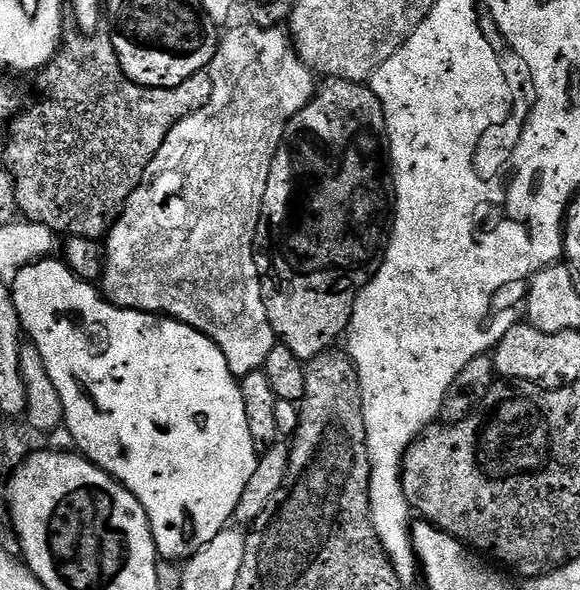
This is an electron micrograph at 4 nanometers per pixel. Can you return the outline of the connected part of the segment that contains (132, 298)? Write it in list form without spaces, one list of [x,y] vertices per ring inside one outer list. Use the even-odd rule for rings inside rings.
[[[256,25],[229,27],[221,35],[218,50],[214,53],[208,69],[212,76],[212,100],[208,100],[208,104],[204,104],[204,108],[200,108],[192,116],[180,120],[180,124],[176,124],[176,128],[172,128],[172,132],[168,132],[164,144],[160,144],[160,152],[156,152],[156,156],[152,160],[152,164],[148,164],[140,184],[123,206],[122,215],[118,217],[117,224],[110,229],[110,233],[104,239],[106,263],[102,269],[100,290],[106,301],[111,302],[114,306],[125,310],[139,310],[145,314],[161,314],[196,327],[201,334],[208,336],[218,345],[220,352],[224,352],[224,360],[228,360],[228,368],[235,378],[241,380],[245,374],[262,370],[268,360],[268,352],[272,352],[272,348],[276,345],[274,329],[268,320],[268,312],[264,308],[258,269],[254,259],[256,231],[258,222],[262,219],[262,201],[272,168],[272,160],[282,146],[286,125],[314,97],[316,75],[302,63],[301,58],[298,57],[298,51],[294,49],[292,39],[285,29]]]

